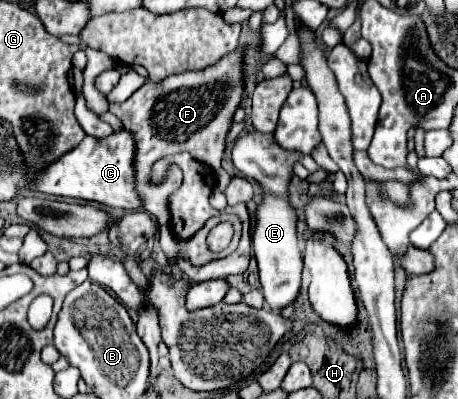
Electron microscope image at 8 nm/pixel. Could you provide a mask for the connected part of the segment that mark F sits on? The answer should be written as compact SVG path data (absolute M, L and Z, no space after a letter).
M241 48L233 56L225 56L221 64L205 68L201 72L183 72L165 78L163 82L145 82L133 96L125 102L111 102L109 112L115 114L123 130L127 130L135 140L135 190L143 202L143 210L155 216L159 222L169 222L169 196L179 188L179 184L159 184L151 186L147 174L151 164L159 158L189 152L195 160L211 166L213 170L221 168L221 158L225 150L225 136L231 124L231 116L241 104L243 80L241 80Z

